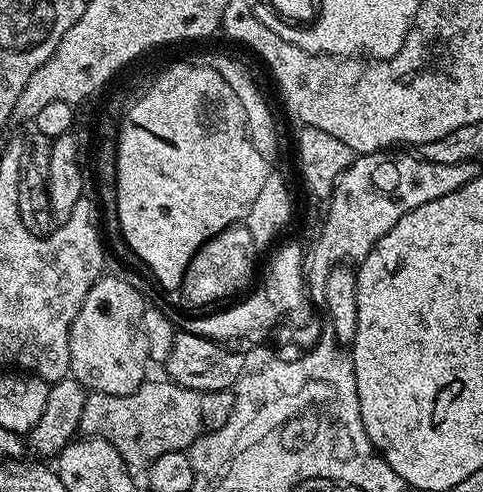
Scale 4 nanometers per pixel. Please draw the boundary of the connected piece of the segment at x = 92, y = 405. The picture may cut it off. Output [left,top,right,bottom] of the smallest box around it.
[79,379,236,471]

